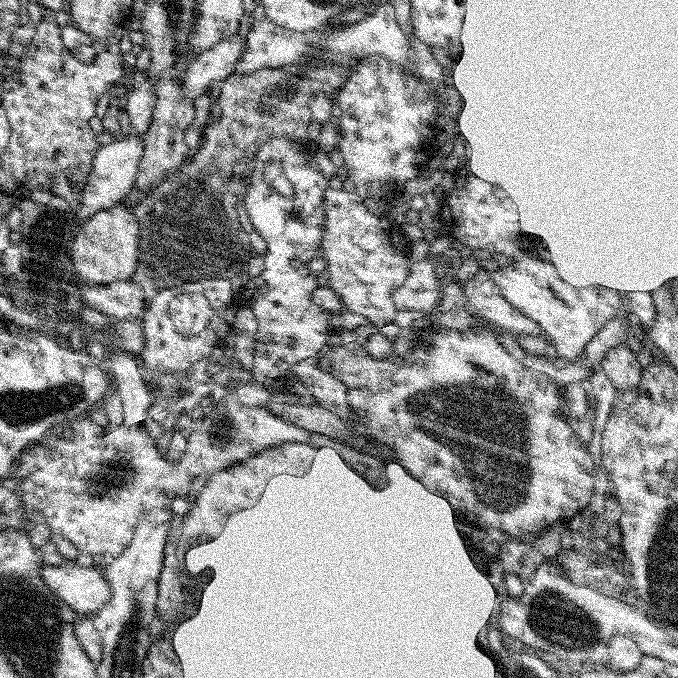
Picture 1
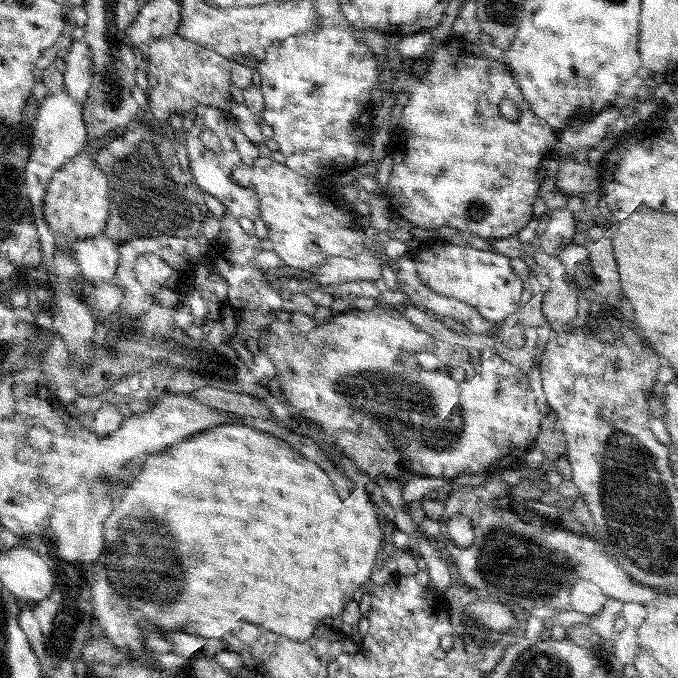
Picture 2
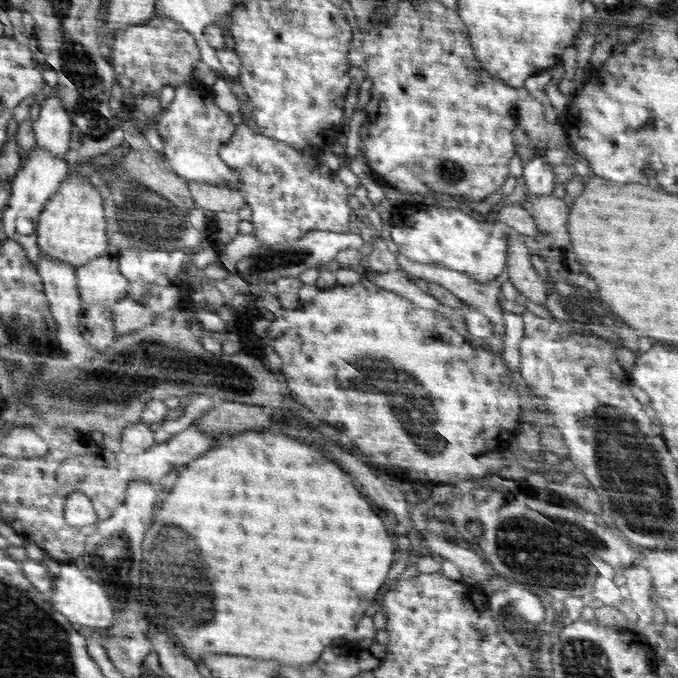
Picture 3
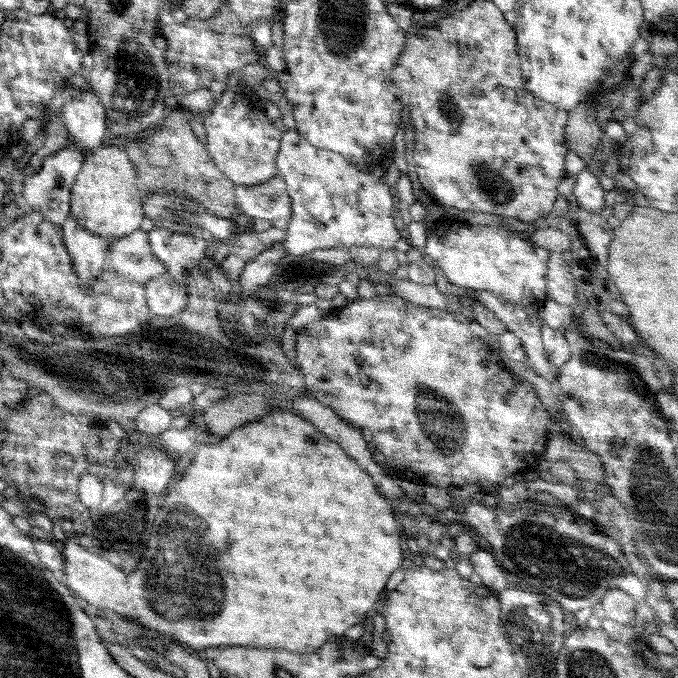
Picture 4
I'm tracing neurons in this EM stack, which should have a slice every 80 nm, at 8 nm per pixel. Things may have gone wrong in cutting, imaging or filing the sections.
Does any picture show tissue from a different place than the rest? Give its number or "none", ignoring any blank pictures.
none

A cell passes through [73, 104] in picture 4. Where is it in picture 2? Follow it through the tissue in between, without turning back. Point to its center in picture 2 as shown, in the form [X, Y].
[80, 61]

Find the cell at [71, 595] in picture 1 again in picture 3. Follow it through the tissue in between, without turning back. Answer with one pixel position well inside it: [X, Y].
[82, 600]

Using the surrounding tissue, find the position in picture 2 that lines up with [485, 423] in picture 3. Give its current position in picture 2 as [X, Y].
[502, 438]

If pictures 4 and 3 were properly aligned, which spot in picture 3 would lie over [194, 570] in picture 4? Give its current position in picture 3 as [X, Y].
[186, 582]

